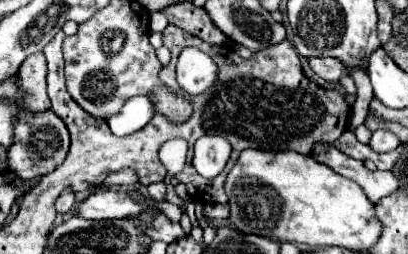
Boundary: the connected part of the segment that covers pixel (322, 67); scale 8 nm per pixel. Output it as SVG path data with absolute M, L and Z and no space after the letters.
M311 57L309 59L309 67L325 81L333 81L337 83L341 77L349 75L347 69L343 69L343 65L339 65L339 61L335 61L333 57Z

